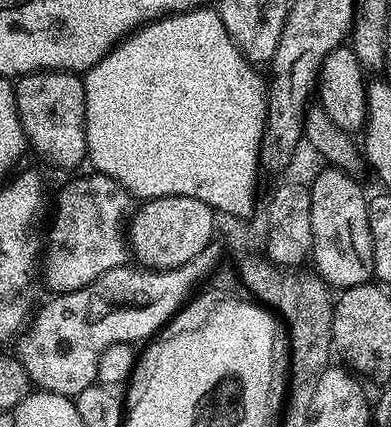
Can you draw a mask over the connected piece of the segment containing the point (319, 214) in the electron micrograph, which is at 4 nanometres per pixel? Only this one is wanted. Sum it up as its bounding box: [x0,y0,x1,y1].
[309,167,375,291]

